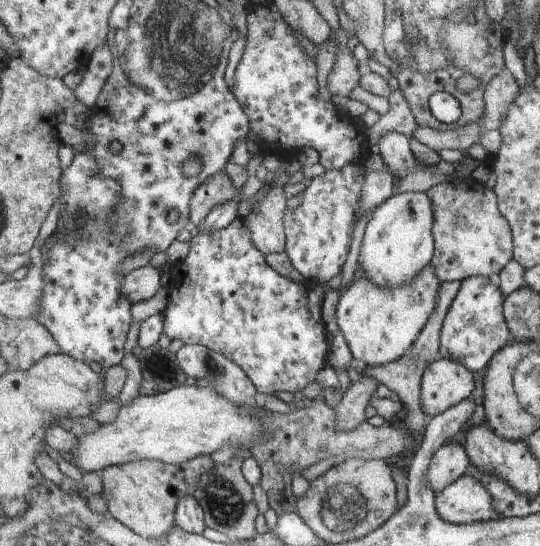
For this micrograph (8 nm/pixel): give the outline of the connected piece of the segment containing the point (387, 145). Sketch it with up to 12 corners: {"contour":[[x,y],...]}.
{"contour":[[391,131],[378,145],[384,164],[400,178],[422,166],[405,135]]}

